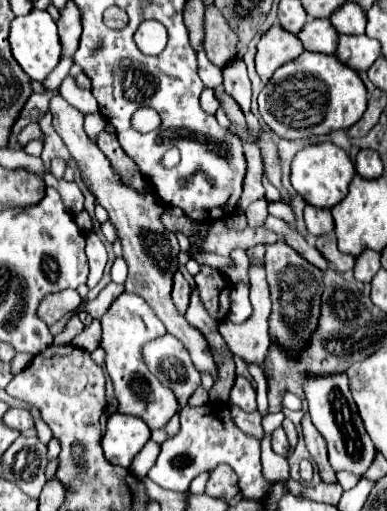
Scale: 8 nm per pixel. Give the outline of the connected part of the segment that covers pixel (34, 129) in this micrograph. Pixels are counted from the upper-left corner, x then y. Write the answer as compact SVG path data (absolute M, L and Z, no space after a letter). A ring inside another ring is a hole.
M30 123L30 125L26 125L26 127L18 133L18 143L24 147L30 139L38 139L38 137L42 137L40 125L38 125L38 123Z

